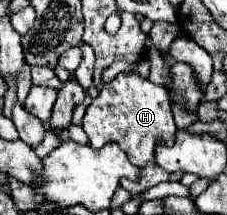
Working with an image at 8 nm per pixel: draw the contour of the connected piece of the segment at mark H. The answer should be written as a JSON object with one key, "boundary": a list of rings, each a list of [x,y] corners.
{"boundary":[[[120,74],[114,78],[108,86],[102,88],[102,94],[92,100],[92,104],[86,108],[82,128],[90,138],[90,146],[100,150],[106,144],[116,142],[130,158],[134,166],[142,170],[142,180],[130,181],[122,178],[120,183],[130,194],[146,192],[148,188],[156,186],[158,182],[174,182],[178,174],[168,174],[166,170],[156,166],[154,160],[154,148],[160,142],[172,142],[176,134],[172,110],[170,110],[170,96],[164,86],[152,84],[150,80],[138,76],[138,74]]]}

